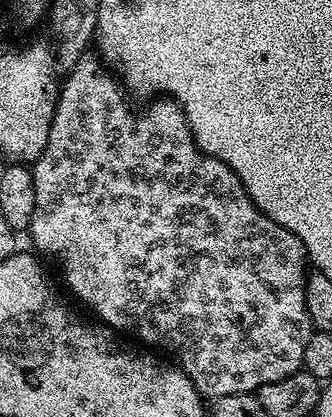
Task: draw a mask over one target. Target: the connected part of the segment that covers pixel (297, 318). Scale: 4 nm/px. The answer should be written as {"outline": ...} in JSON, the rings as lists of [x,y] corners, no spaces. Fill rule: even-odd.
{"outline":[[[86,52],[81,59],[75,64],[73,70],[68,71],[69,78],[60,83],[59,97],[57,100],[57,107],[53,113],[51,120],[51,132],[47,132],[47,148],[43,148],[43,152],[37,158],[36,162],[32,163],[31,169],[33,171],[33,179],[35,180],[35,212],[31,212],[31,224],[27,231],[27,237],[33,241],[32,249],[38,255],[44,256],[46,259],[54,258],[57,261],[57,266],[61,269],[61,278],[69,285],[69,290],[90,310],[93,314],[98,314],[100,321],[104,325],[112,328],[114,331],[122,332],[121,330],[137,330],[137,334],[149,346],[158,346],[161,350],[166,350],[172,361],[188,376],[191,384],[195,384],[195,388],[201,393],[202,399],[212,400],[219,396],[231,396],[235,392],[247,392],[252,394],[260,388],[271,384],[275,380],[283,380],[287,376],[296,374],[298,370],[302,369],[301,361],[303,360],[303,348],[307,348],[307,340],[309,335],[314,333],[312,324],[309,323],[307,316],[307,304],[305,303],[305,280],[307,277],[307,255],[303,244],[299,240],[299,236],[295,236],[287,228],[283,228],[279,224],[275,224],[275,220],[271,220],[256,206],[251,200],[251,196],[243,188],[243,184],[235,172],[231,172],[231,168],[227,168],[227,164],[223,164],[219,160],[215,160],[211,156],[203,153],[198,146],[193,145],[193,134],[189,131],[189,125],[185,120],[185,113],[181,110],[180,104],[174,102],[168,96],[158,97],[149,107],[146,108],[145,114],[136,114],[135,111],[129,107],[130,99],[127,97],[126,91],[123,89],[122,83],[107,69],[106,63],[102,61],[96,53]]]}

